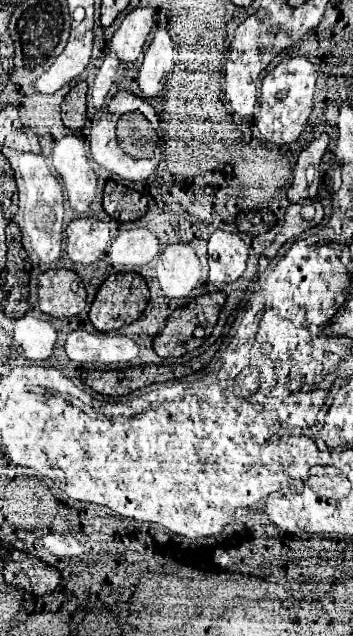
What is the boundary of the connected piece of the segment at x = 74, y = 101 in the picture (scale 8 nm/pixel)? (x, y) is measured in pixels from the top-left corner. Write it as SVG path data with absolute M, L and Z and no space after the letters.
M78 81L62 103L62 121L70 131L82 129L86 123L86 83Z

